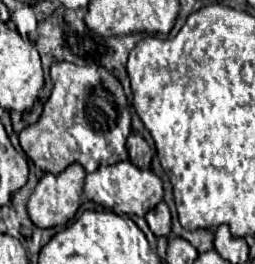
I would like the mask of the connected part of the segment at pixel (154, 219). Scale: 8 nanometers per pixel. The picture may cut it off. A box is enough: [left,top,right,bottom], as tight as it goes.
[145,202,171,236]

